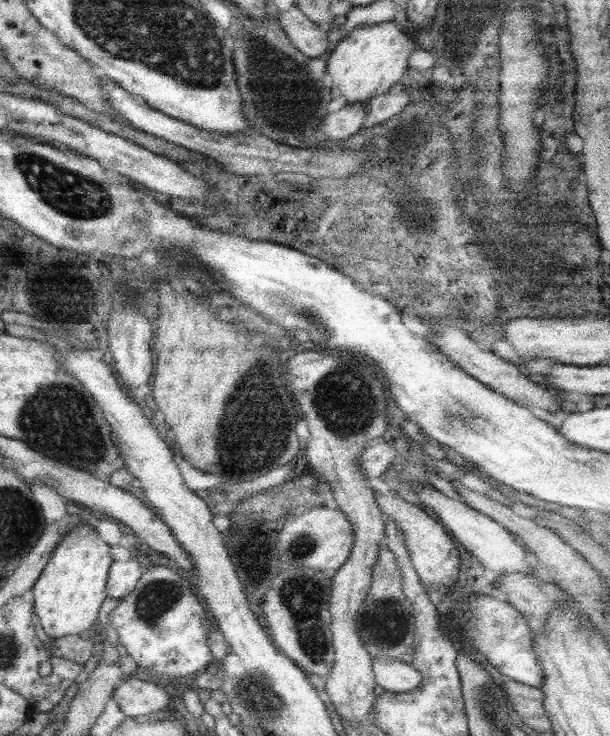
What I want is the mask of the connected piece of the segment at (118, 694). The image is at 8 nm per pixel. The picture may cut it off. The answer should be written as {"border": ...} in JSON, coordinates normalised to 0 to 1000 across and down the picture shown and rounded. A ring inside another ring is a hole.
{"border":[[[215,917],[185,936],[184,950],[205,974],[234,976],[277,961],[280,942],[277,933]]]}

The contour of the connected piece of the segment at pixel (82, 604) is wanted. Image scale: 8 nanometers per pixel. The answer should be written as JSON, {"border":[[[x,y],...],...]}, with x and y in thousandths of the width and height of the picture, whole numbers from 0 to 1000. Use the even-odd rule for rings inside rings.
{"border":[[[136,712],[115,720],[85,747],[74,770],[54,793],[52,830],[64,840],[67,856],[84,868],[141,859],[156,865],[159,830],[172,814],[175,776],[184,766],[179,742],[161,731],[156,719]]]}

